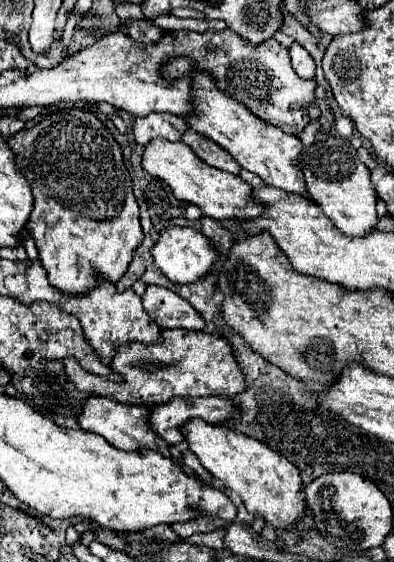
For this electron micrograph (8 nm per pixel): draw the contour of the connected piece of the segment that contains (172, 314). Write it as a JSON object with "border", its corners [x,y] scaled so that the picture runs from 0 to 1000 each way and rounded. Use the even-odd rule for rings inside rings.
{"border":[[[373,509],[373,520],[363,527],[363,548],[409,587],[419,584],[515,587],[520,580],[515,566],[500,559],[500,552],[490,552],[490,544],[480,544],[480,537],[470,537],[434,516],[404,509]]]}

